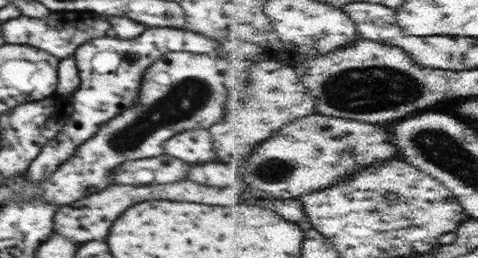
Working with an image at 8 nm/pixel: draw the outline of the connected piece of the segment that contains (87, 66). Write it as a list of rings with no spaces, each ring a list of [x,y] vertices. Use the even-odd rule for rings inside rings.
[[[149,27],[145,29],[143,34],[131,39],[117,38],[112,34],[102,36],[101,38],[92,38],[85,44],[78,46],[75,49],[75,60],[78,66],[78,75],[80,76],[79,90],[73,92],[72,95],[72,109],[73,114],[69,117],[67,123],[57,133],[53,140],[49,140],[39,156],[31,162],[29,166],[29,180],[39,182],[45,180],[57,167],[65,162],[77,148],[85,141],[88,141],[100,128],[111,118],[116,117],[123,109],[129,108],[139,96],[139,89],[141,86],[142,76],[145,70],[149,68],[155,61],[163,57],[168,52],[192,52],[193,54],[213,54],[219,46],[216,40],[197,34],[192,28],[174,29],[169,27]]]

